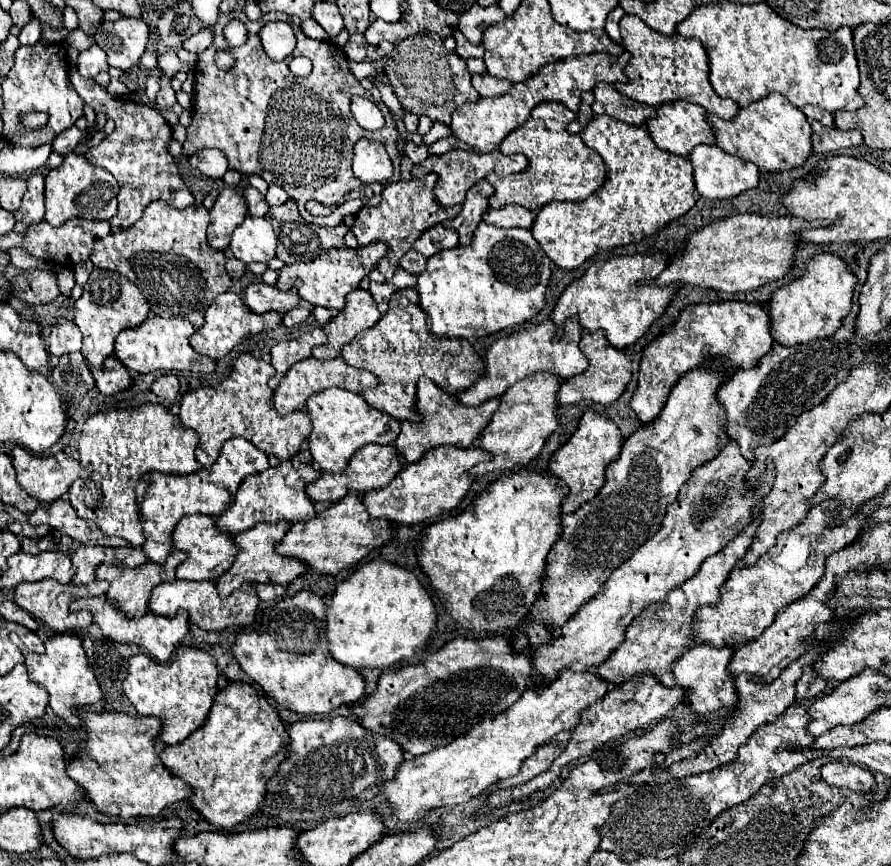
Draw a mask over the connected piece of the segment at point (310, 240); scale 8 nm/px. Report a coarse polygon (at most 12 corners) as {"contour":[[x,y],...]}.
{"contour":[[290,198],[266,214],[276,258],[310,262],[344,246],[354,216],[330,228],[306,222]]}

